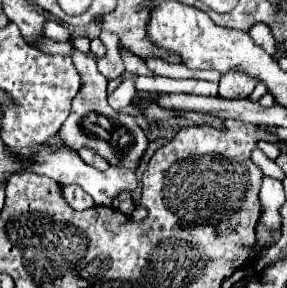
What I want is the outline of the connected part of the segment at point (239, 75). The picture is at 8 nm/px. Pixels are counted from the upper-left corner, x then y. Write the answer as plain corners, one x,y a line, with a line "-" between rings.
229,70
221,76
219,96
223,98
247,98
257,84
255,76
249,76
241,70

